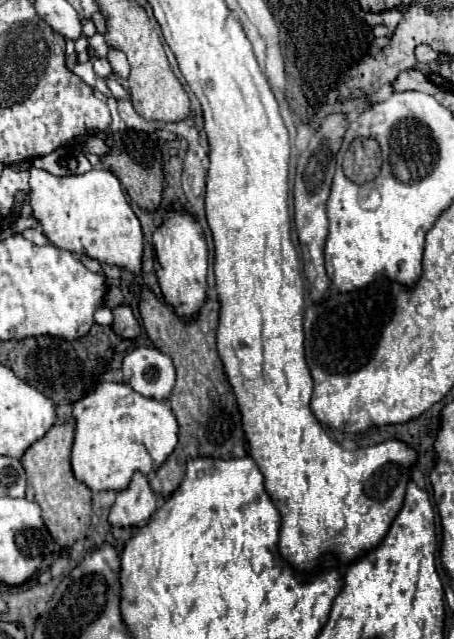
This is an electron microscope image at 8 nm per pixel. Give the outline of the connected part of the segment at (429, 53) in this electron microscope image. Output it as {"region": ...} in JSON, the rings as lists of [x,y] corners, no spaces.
{"region":[[[418,45],[416,47],[416,59],[420,63],[430,63],[430,61],[436,61],[438,59],[438,53],[430,45]]]}

